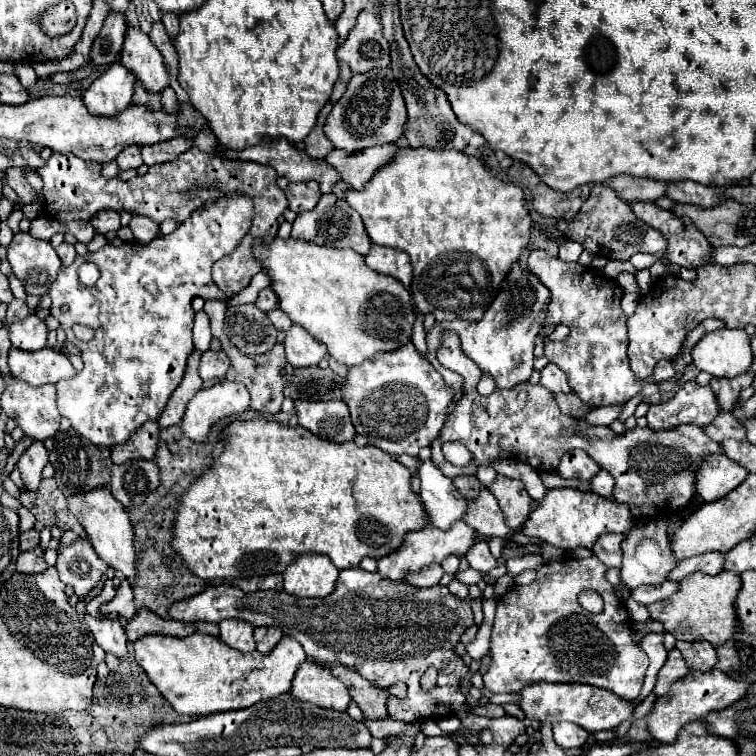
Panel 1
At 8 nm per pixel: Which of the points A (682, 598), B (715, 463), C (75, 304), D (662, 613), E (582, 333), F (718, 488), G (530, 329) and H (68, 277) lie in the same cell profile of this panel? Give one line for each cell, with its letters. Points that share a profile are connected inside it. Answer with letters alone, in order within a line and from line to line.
A D
B F
C H
E
G

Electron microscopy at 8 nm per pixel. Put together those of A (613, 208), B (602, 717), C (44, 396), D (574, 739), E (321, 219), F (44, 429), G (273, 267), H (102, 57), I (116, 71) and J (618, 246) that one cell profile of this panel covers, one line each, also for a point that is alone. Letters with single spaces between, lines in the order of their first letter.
A J
B
C F
D
E
G
H
I

